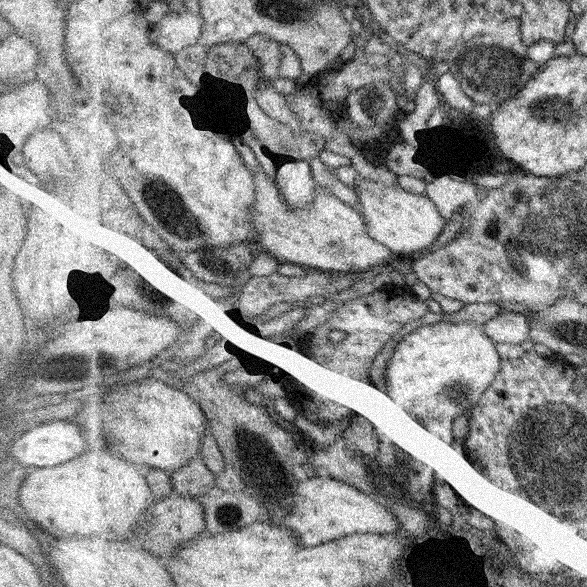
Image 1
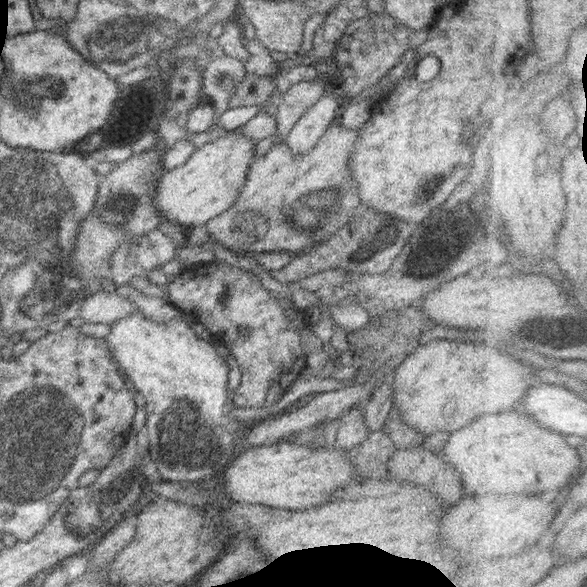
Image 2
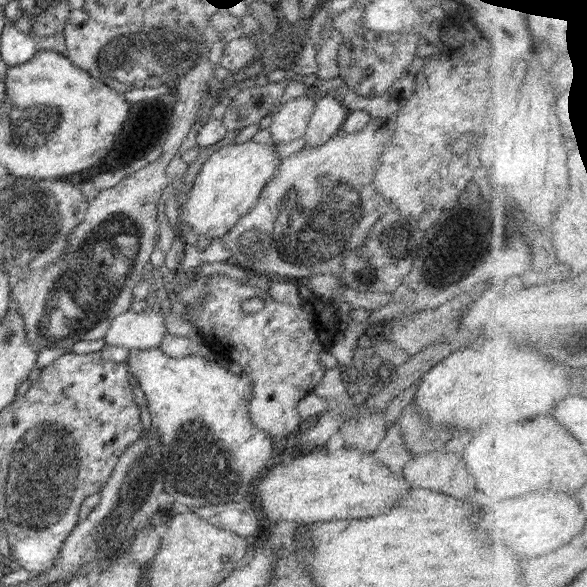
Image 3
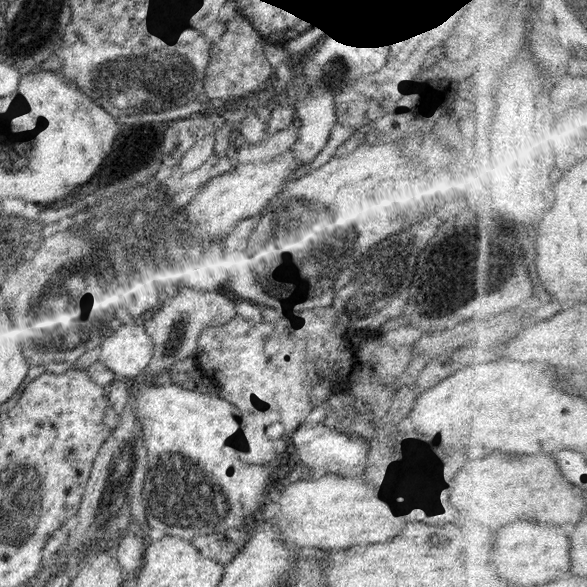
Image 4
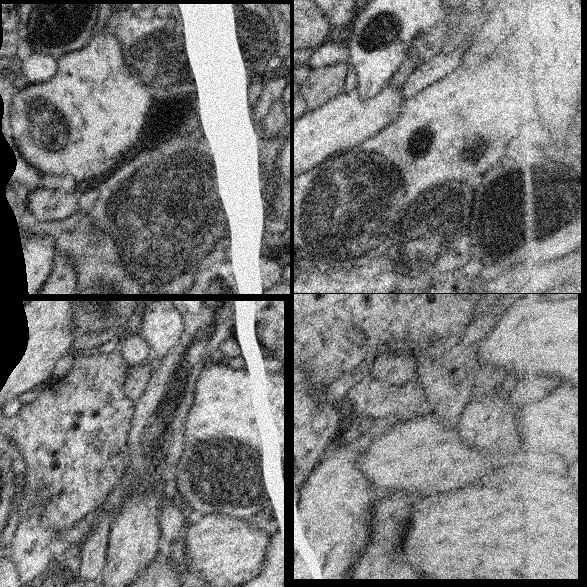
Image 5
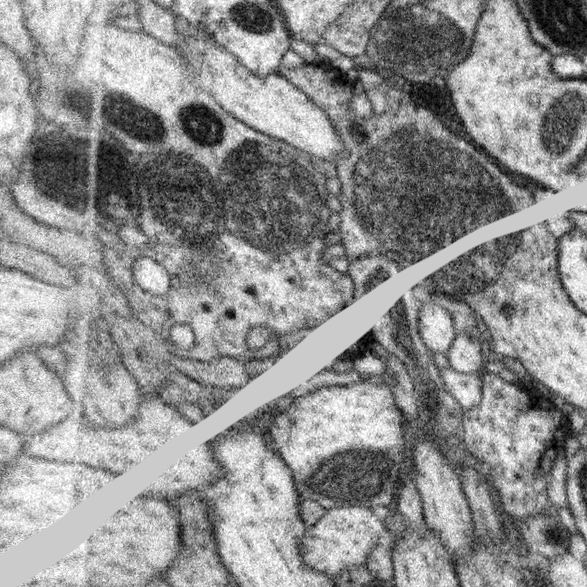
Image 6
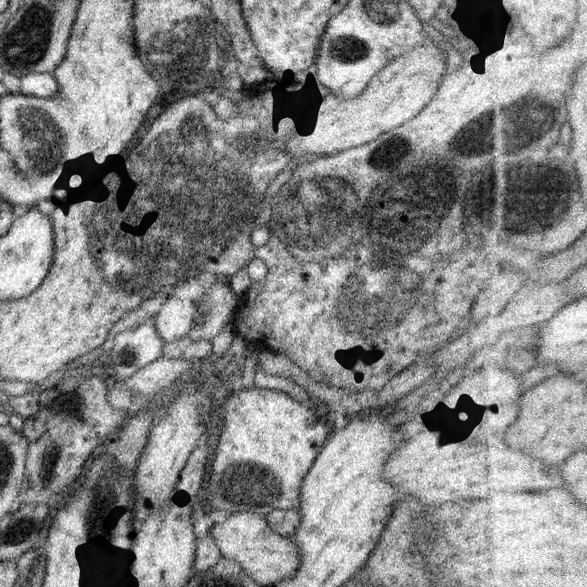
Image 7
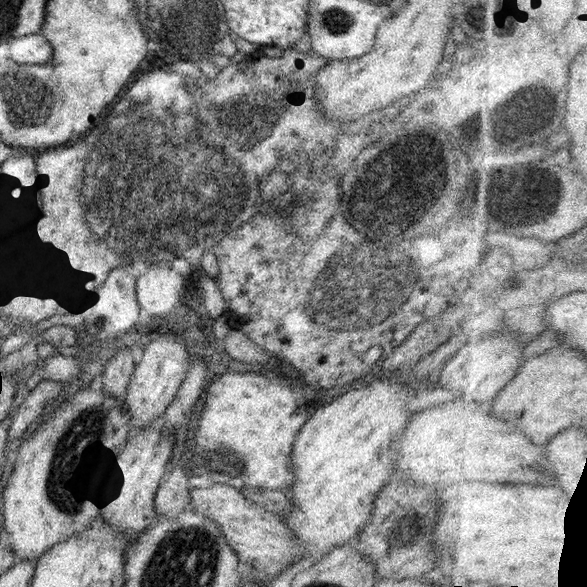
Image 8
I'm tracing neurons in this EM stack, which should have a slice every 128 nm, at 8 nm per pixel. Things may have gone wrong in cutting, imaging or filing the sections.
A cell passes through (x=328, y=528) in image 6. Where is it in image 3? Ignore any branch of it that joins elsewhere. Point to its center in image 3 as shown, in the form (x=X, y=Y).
(x=194, y=558)

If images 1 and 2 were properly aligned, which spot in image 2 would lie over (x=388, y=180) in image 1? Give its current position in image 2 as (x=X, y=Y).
(x=202, y=154)

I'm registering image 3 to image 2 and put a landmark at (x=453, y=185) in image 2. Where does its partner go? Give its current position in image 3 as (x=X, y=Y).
(x=456, y=198)

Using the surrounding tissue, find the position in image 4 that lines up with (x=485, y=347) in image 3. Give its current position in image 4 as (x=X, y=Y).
(x=465, y=385)

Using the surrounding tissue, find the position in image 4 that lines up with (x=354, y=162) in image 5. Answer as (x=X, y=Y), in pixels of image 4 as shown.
(x=299, y=208)

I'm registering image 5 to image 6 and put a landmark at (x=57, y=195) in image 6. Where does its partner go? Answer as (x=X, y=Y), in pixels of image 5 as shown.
(x=563, y=218)

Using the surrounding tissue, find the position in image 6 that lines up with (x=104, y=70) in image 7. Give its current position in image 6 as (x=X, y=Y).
(x=493, y=56)

